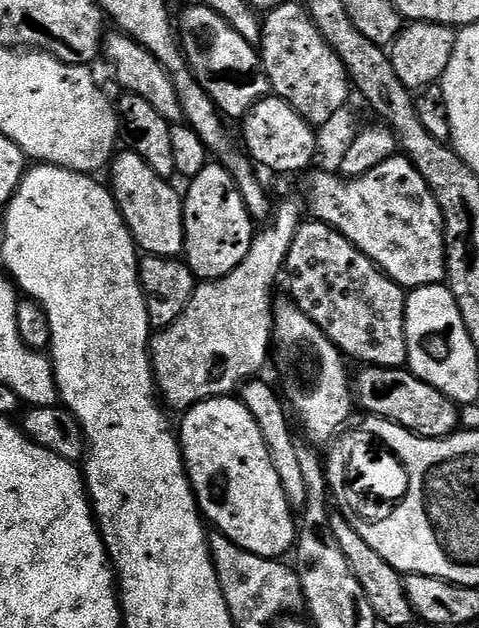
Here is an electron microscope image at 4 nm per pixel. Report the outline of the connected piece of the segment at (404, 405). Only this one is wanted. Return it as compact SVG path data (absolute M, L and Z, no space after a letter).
M364 365L360 370L353 378L353 397L360 411L368 410L368 415L401 424L423 438L448 438L460 429L460 407L410 369Z

